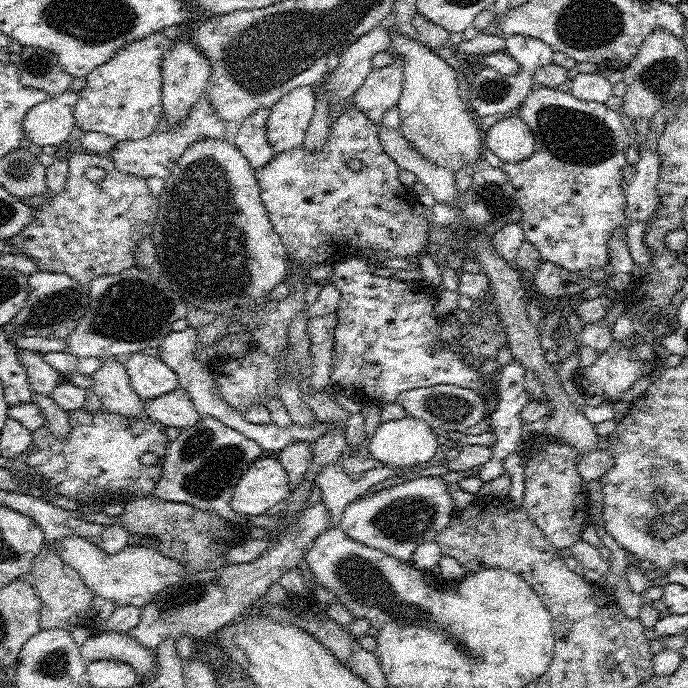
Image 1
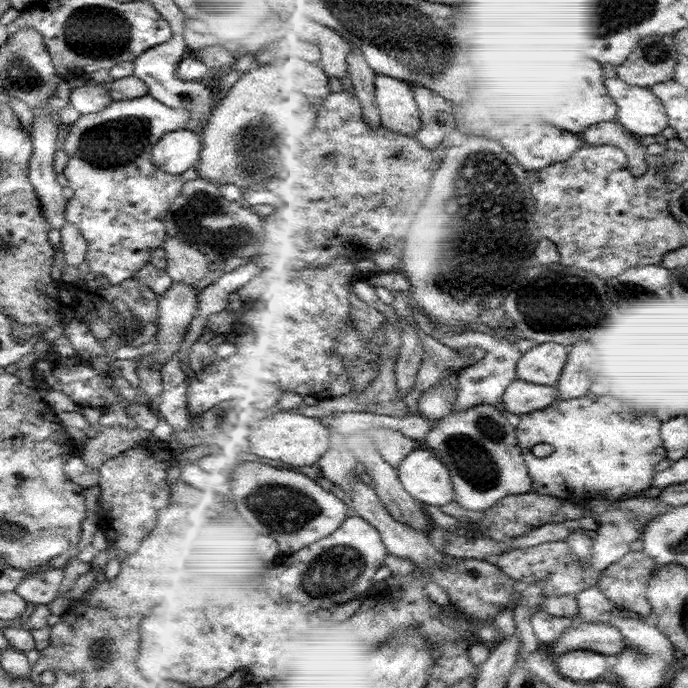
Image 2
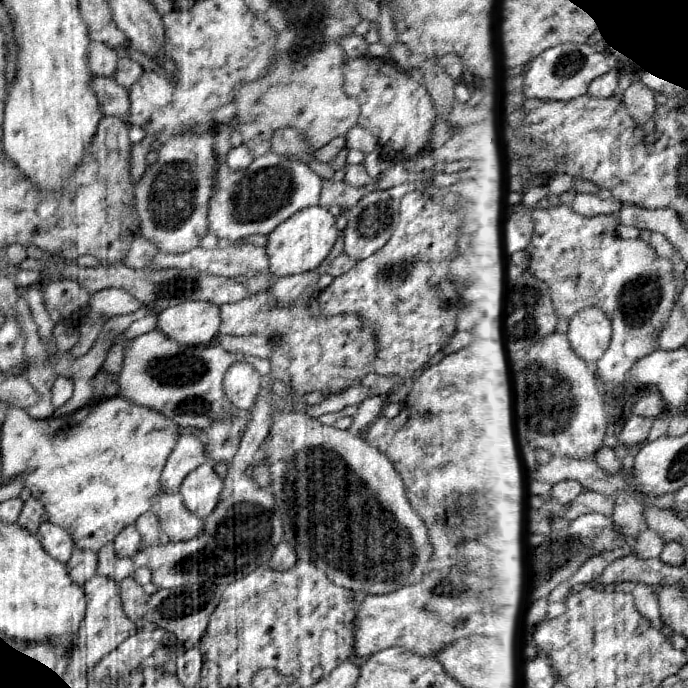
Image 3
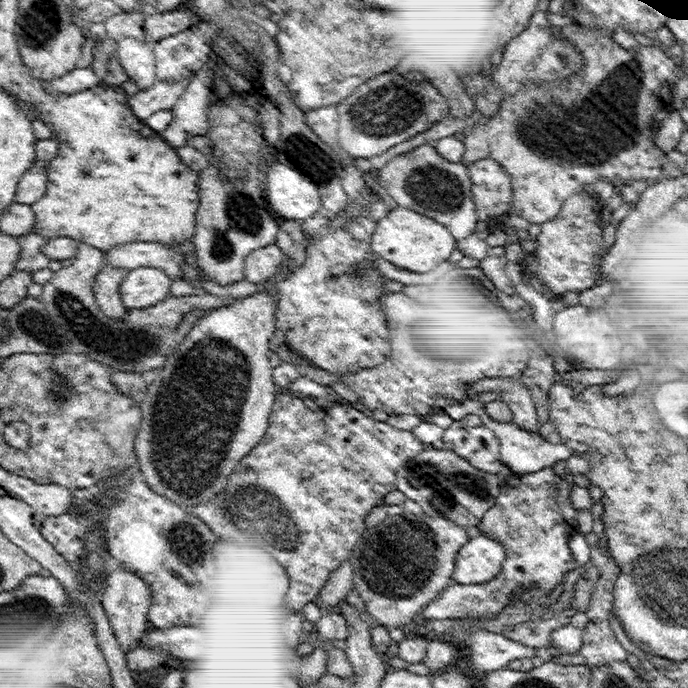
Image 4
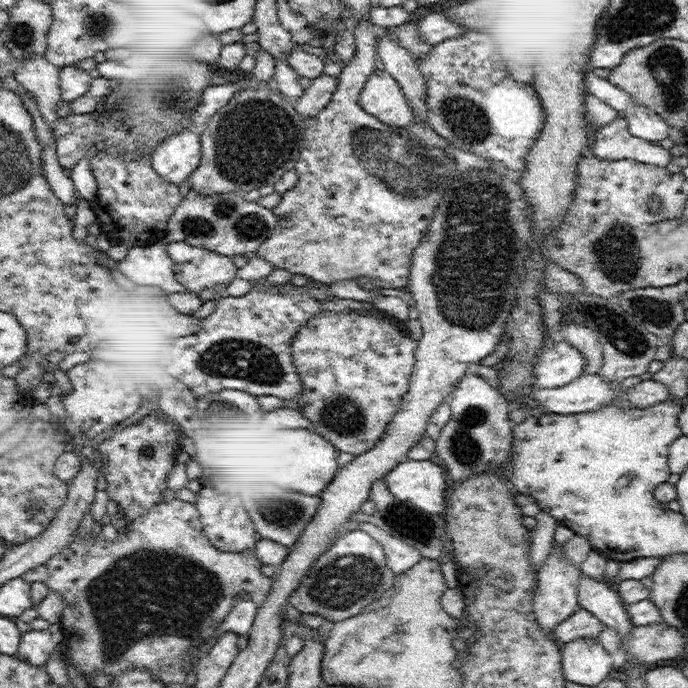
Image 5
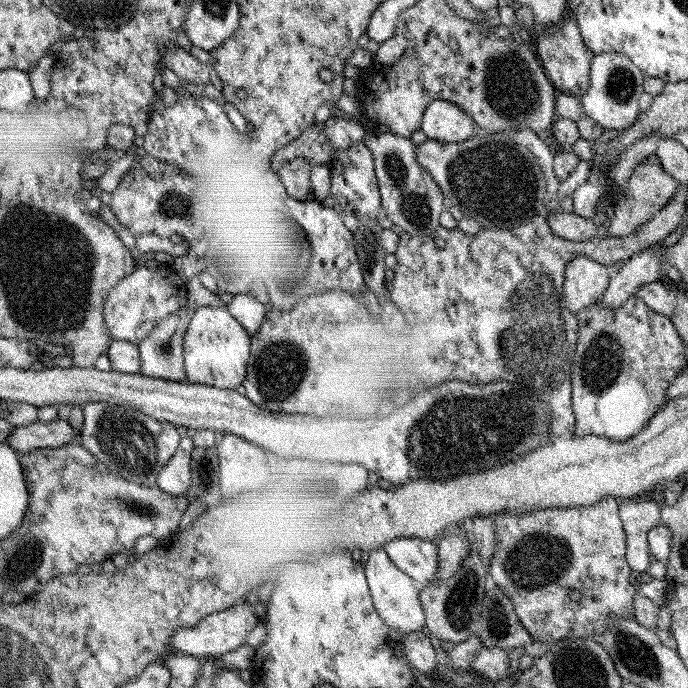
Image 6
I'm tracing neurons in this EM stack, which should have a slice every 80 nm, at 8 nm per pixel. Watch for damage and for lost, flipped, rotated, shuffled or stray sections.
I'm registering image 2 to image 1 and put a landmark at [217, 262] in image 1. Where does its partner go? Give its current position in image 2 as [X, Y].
[472, 253]

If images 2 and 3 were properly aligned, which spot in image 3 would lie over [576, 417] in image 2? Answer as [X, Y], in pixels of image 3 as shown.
[139, 477]

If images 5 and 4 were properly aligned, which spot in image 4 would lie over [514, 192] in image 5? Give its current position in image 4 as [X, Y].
[152, 467]

